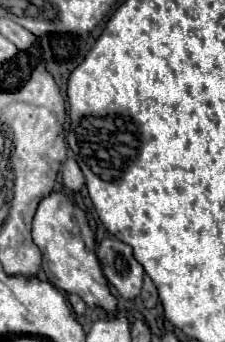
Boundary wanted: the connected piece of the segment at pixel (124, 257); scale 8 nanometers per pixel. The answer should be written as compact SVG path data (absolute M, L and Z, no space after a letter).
M103 239L97 257L107 281L119 291L119 295L135 299L143 285L143 267L133 257L131 247L119 239Z

